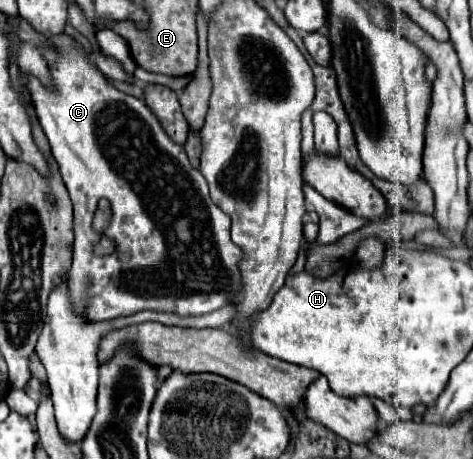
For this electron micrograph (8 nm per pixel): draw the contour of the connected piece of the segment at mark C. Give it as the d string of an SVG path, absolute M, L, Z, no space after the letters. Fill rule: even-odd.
M66 33L46 37L46 41L50 41L52 51L56 53L56 59L48 63L54 85L46 87L38 77L26 79L36 115L50 141L52 155L58 161L64 185L74 205L74 257L70 289L78 309L84 311L90 321L104 321L134 315L144 309L174 313L180 317L198 317L228 305L244 287L240 271L244 253L236 243L232 243L228 229L230 217L226 217L226 213L210 201L208 185L202 173L190 165L184 147L170 139L158 117L154 117L144 101L120 91L108 81L108 77L90 61L82 43ZM100 199L108 199L114 211L112 225L104 231L114 245L114 253L110 255L94 253L94 247L100 243L100 235L92 231L92 217ZM172 203L178 203L178 211L172 209ZM166 213L170 213L172 219L170 227L164 223Z

